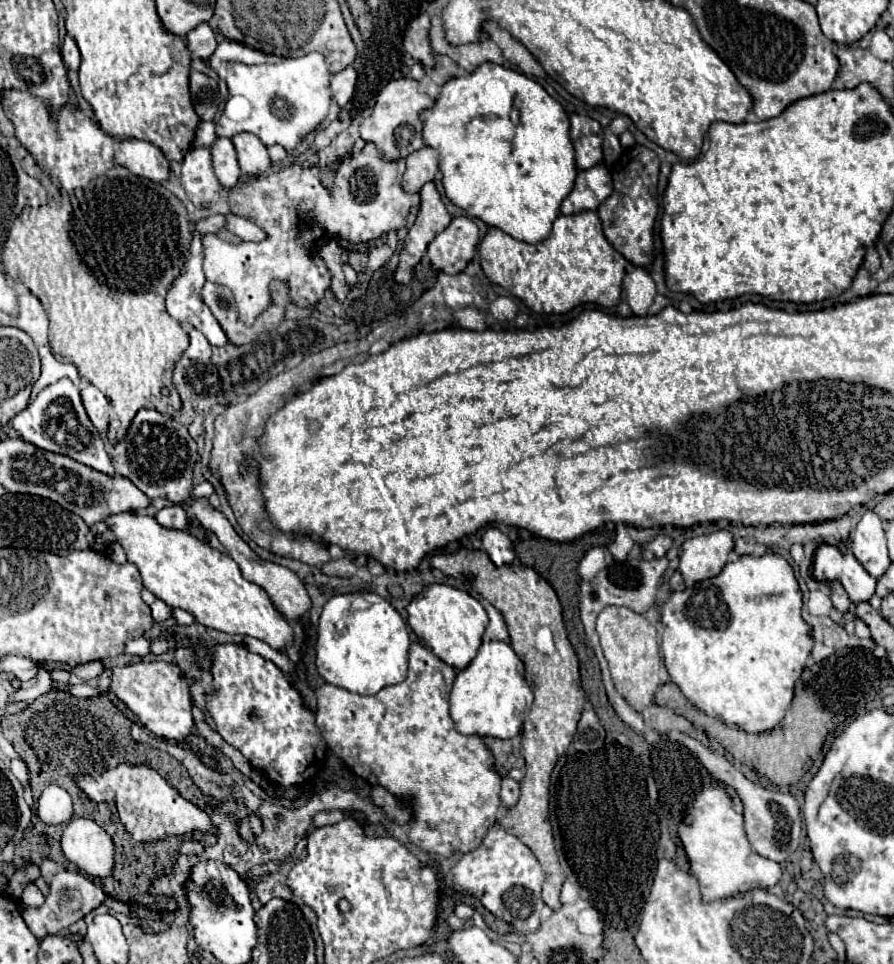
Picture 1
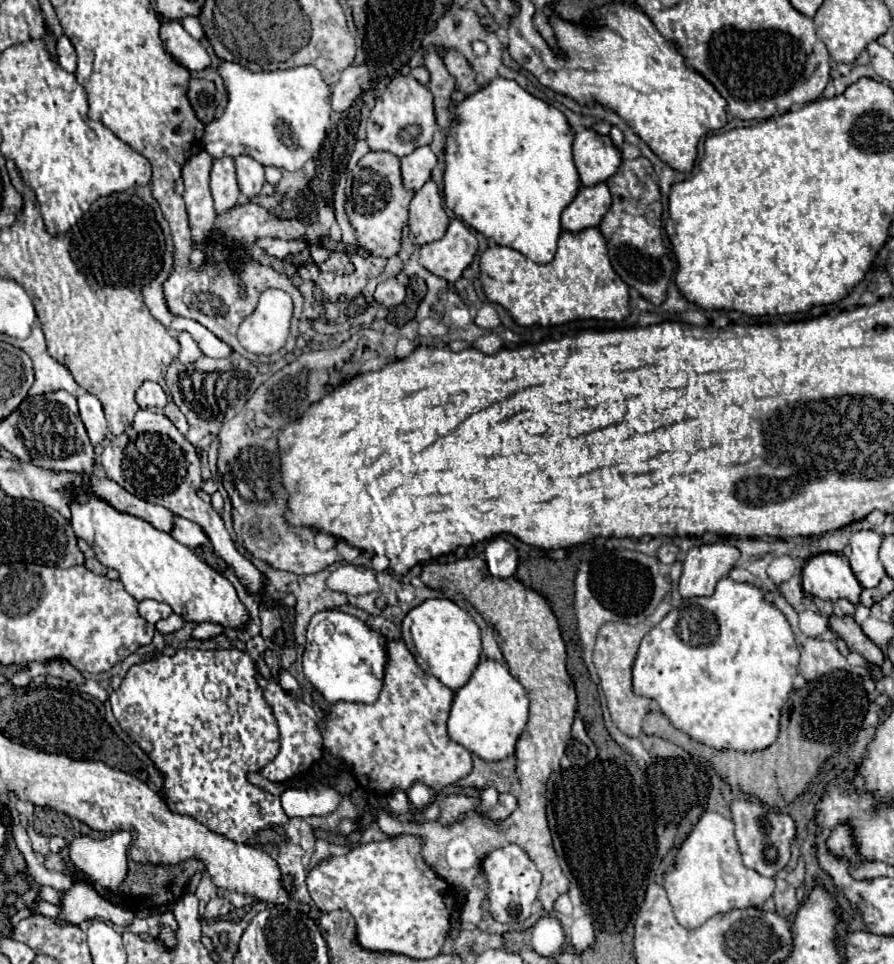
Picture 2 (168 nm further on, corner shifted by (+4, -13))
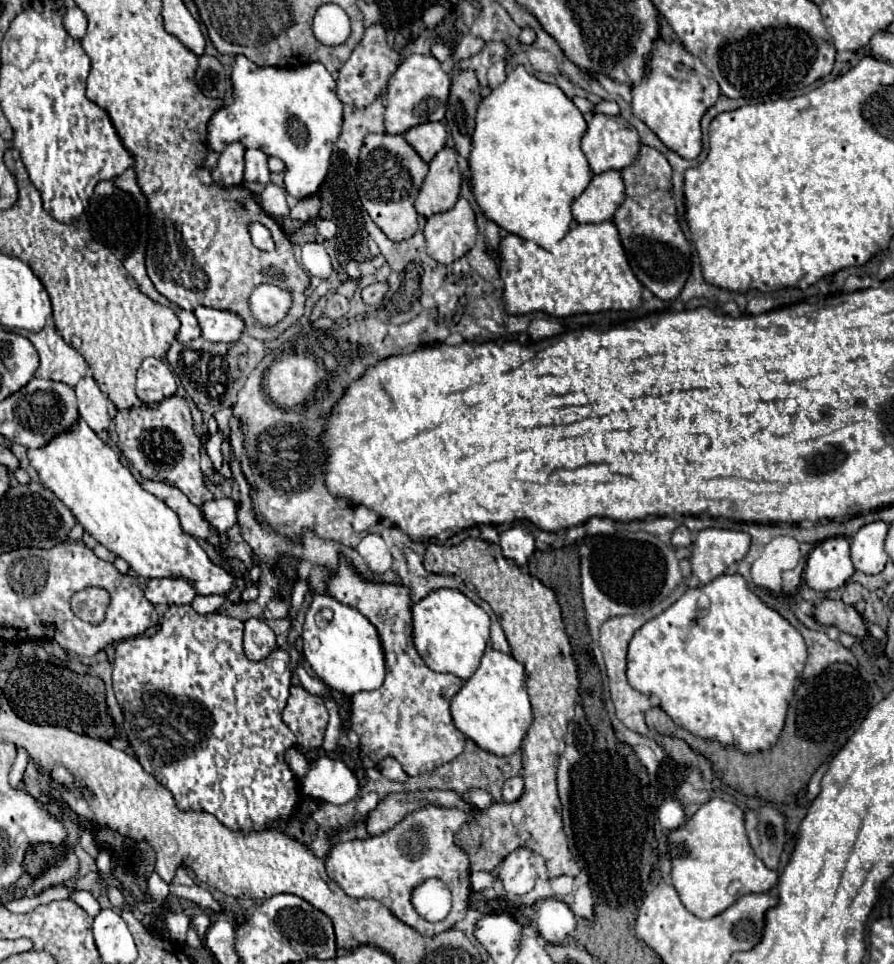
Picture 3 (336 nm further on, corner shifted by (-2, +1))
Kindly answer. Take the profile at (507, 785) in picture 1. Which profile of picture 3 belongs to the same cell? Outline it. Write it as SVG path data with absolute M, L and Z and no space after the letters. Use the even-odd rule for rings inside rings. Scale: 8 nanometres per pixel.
M521 776L509 778L509 780L503 784L503 800L505 800L505 802L515 802L521 794L523 794L523 778L521 778Z

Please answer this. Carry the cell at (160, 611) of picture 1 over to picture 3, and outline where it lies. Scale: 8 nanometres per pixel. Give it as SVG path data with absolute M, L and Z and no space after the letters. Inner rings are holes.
M213 594L213 596L199 596L199 598L195 598L195 600L191 602L191 606L193 606L193 610L199 612L199 614L211 614L211 612L219 610L219 608L223 606L223 602L225 602L223 596Z

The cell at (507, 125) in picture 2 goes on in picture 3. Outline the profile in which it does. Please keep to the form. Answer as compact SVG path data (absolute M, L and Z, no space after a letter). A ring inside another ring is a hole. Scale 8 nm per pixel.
M523 66L513 68L503 84L491 88L481 98L477 108L475 130L471 136L473 148L469 154L469 186L481 212L503 230L551 250L573 224L569 210L571 202L591 182L589 164L579 146L585 128L583 114L559 86L537 80Z

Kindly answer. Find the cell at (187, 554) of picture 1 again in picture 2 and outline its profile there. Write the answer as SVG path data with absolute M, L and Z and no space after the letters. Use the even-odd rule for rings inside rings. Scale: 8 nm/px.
M83 484L81 494L71 496L69 510L69 522L75 536L93 548L95 558L101 564L119 572L125 590L135 600L153 598L157 602L167 602L175 614L197 624L219 622L225 628L243 628L249 620L233 584L223 574L201 562L193 550L179 544L171 534L153 528L149 522L133 514L119 512L109 502L89 492L87 484Z

